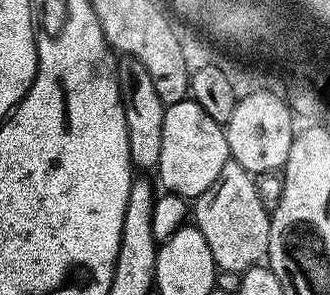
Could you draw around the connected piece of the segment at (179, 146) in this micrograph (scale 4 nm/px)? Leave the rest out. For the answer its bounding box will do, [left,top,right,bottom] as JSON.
[157,100,229,199]

